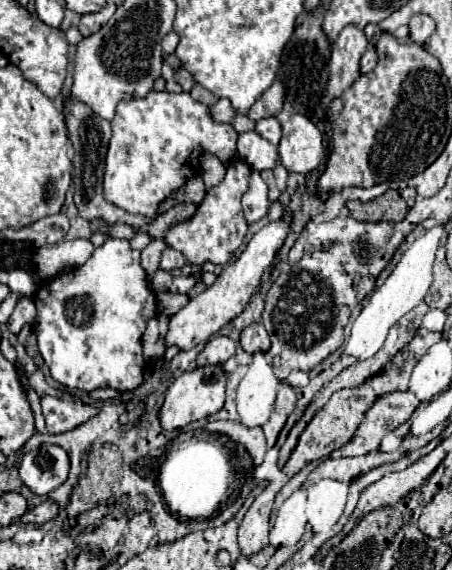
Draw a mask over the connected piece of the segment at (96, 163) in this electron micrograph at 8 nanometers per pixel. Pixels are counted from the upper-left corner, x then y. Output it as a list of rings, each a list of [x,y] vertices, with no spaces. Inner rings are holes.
[[[68,98],[66,106],[64,106],[64,114],[66,114],[66,124],[68,124],[68,134],[74,146],[74,204],[80,212],[82,218],[86,220],[94,220],[94,218],[102,218],[108,224],[114,222],[126,222],[132,226],[142,226],[152,222],[150,218],[142,218],[142,216],[134,216],[128,214],[126,210],[110,204],[104,200],[102,196],[102,174],[104,174],[104,158],[106,158],[106,150],[108,150],[108,142],[110,142],[110,122],[98,118],[86,104],[78,102],[76,98]]]

